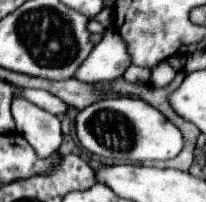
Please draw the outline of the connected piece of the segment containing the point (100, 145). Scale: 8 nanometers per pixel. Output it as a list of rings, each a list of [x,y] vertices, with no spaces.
[[[110,97],[102,103],[92,103],[84,107],[74,121],[78,141],[94,155],[116,159],[120,163],[138,163],[154,159],[174,159],[182,147],[184,139],[178,127],[164,119],[164,115],[142,99],[132,97]]]

